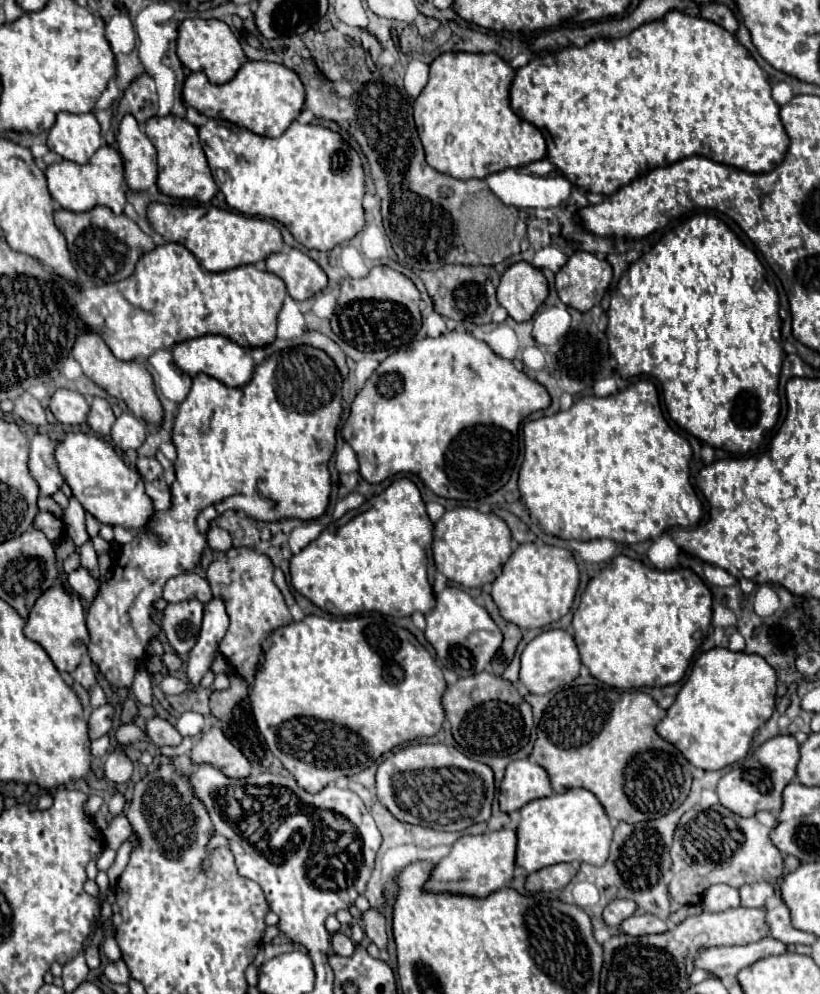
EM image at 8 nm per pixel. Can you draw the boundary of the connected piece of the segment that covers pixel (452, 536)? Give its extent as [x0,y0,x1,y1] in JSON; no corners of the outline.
[433,507,511,587]

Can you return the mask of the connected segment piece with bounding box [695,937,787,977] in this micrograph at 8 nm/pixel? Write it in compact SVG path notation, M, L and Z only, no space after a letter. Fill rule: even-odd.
M765 937L757 943L749 943L743 947L715 947L703 951L695 959L695 967L707 969L719 977L735 977L741 969L753 965L755 961L769 957L769 955L783 955L787 953L787 945L773 939Z

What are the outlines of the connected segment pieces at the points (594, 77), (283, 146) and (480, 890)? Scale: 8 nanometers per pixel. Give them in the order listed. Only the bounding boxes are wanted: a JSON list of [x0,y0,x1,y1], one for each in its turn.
[[509,11,789,195],[199,119,365,251],[423,829,515,897]]

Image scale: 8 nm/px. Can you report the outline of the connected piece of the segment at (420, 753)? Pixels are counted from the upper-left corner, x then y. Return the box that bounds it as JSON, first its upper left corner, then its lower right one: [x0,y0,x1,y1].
[375,743,495,831]

